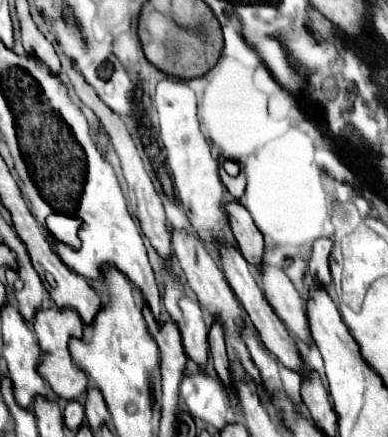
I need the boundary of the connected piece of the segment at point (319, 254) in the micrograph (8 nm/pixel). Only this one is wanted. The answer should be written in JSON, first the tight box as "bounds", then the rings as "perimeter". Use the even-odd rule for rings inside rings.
{"bounds":[309,237,333,287],"perimeter":[[[321,237],[313,243],[311,257],[309,257],[309,271],[317,283],[323,283],[325,287],[331,283],[331,273],[329,273],[329,253],[331,253],[333,241],[327,237]]]}

